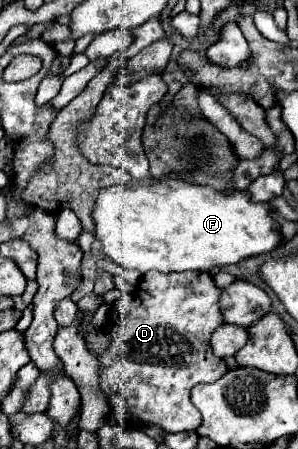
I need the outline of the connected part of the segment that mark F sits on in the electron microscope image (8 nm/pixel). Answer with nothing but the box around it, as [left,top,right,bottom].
[93,178,281,274]

